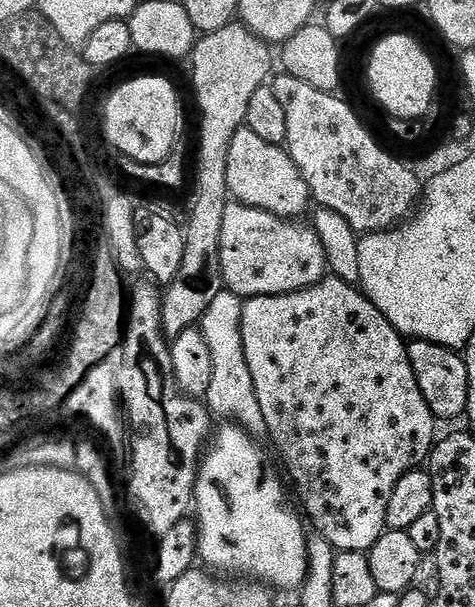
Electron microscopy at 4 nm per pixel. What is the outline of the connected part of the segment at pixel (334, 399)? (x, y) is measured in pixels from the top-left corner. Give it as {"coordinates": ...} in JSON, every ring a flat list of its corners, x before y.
{"coordinates":[[329,275,329,276,326,276,326,278,325,278,325,280,323,280,323,281,321,281,321,282,320,282,320,283,319,283,319,284,318,284,318,285,313,285,313,286,312,286,312,287,311,287,311,288,310,288,310,289,300,289,300,291,299,291,299,292,298,292,298,293,288,293,288,294,287,294,287,295,279,295,279,296,278,296,278,297,251,297,251,298,248,298,248,300,246,300,246,301,245,301,245,302,244,302,244,304,243,304,243,319,242,319,242,320,241,320,241,330,242,330,242,331,243,331,243,351,244,351,244,352,245,352,245,354,246,354,246,355,247,355,247,367,251,367,251,379,255,379,255,395,256,395,256,396,257,396,257,398,258,398,258,399,259,399,259,407,263,407,263,419,264,419,264,420,265,420,265,421,266,421,266,434,267,434,267,437,268,437,268,439,269,439,269,438,270,438,270,439,271,439,271,440,273,440,273,445,274,445,274,447,275,447,275,448,277,448,277,453,278,453,278,455,279,455,279,456,281,456,281,461,282,461,282,462,281,462,281,461,280,461,280,464,281,464,281,465,282,465,282,466,283,466,283,469,284,469,284,465,283,465,283,464,285,464,285,469,286,469,286,470,285,470,285,469,284,469,284,472,285,472,285,473,286,473,286,474,287,474,287,477,288,477,288,473,287,473,287,472,289,472,289,477,290,477,290,478,289,478,289,477,288,477,288,480,289,480,289,481,290,481,290,482,291,482,291,485,292,485,292,481,291,481,291,480,293,480,293,485,294,485,294,487,295,487,295,488,297,488,297,493,298,493,298,495,299,495,299,496,301,496,301,505,302,505,302,506,301,506,301,505,300,505,300,508,301,508,301,509,302,509,302,510,303,510,303,513,304,513,304,509,303,509,303,508,305,508,305,513,306,513,306,514,305,514,305,513,304,513,304,516,305,516,305,517,306,517,306,518,307,518,307,521,308,521,308,517,307,517,307,516,309,516,309,521,310,521,310,522,309,522,309,521,308,521,308,524,309,524,309,525,310,525,310,526,312,526,312,525,311,525,311,524,313,524,313,525,314,525,314,527,315,527,315,528,317,528,317,529,315,529,315,530,316,530,316,532,317,532,317,533,318,533,318,534,320,534,320,536,322,536,322,537,324,537,324,538,325,538,325,539,326,539,326,540,328,540,328,541,329,541,329,542,330,542,330,544,332,544,332,545,333,545,333,547,334,547,334,548,335,548,335,549,336,549,336,550,337,550,337,551,359,551,359,552,360,552,360,553,364,553,364,552,366,552,366,551,367,551,367,550,369,550,369,548,371,548,371,547,372,547,372,545,373,545,373,544,374,544,374,543,375,543,375,542,376,542,376,541,378,541,378,540,379,540,379,539,380,539,380,537,382,537,382,536,383,536,383,535,384,535,384,533,385,533,385,532,386,532,386,531,387,531,387,530,386,530,386,527,385,527,385,520,386,520,386,519,387,519,387,502,389,502,389,501,390,501,390,500,391,500,391,495,392,495,392,493,393,493,393,492,394,492,394,491,395,491,395,486,396,486,396,485,398,485,398,483,399,483,399,479,403,479,403,475,407,475,407,474,408,474,408,473,410,473,410,472,411,472,411,471,412,471,412,469,416,469,416,468,418,468,418,466,420,466,420,465,421,465,421,464,422,464,422,462,424,462,424,461,425,461,425,460,426,460,426,458,428,458,428,455,429,455,429,453,430,453,430,452,431,452,431,451,432,451,432,449,433,449,433,447,434,447,434,444,435,444,435,436,434,436,434,437,433,437,433,425,434,425,434,426,435,426,435,418,434,418,434,415,433,415,433,413,432,413,432,411,431,411,431,410,429,410,429,408,428,408,428,407,427,407,427,403,426,403,426,402,425,402,425,400,424,400,424,399,423,399,423,391,419,391,419,383,418,383,418,382,417,382,417,380,416,380,416,379,415,379,415,371,414,371,414,370,413,370,413,368,412,368,412,367,411,367,411,359,410,359,410,358,409,358,409,350,408,350,408,348,407,348,407,341,406,341,406,338,404,338,404,337,402,337,402,336,401,336,401,334,400,334,400,333,398,333,398,331,397,331,397,329,396,329,396,328,395,328,395,327,391,327,391,323,387,323,387,319,386,319,386,318,385,318,385,316,384,316,384,315,383,315,383,311,379,311,379,307,375,307,375,303,371,303,371,302,370,302,370,301,369,301,369,298,368,298,368,297,366,297,366,296,365,296,365,294,364,294,364,293,362,293,362,292,361,292,361,290,360,290,360,288,358,288,358,286,357,286,357,285,356,285,356,284,349,284,349,283,347,283,347,282,343,282,343,281,341,281,341,280,340,280,340,279,339,279,339,278,337,278,337,277,334,277,334,276,332,276,332,275]]}

